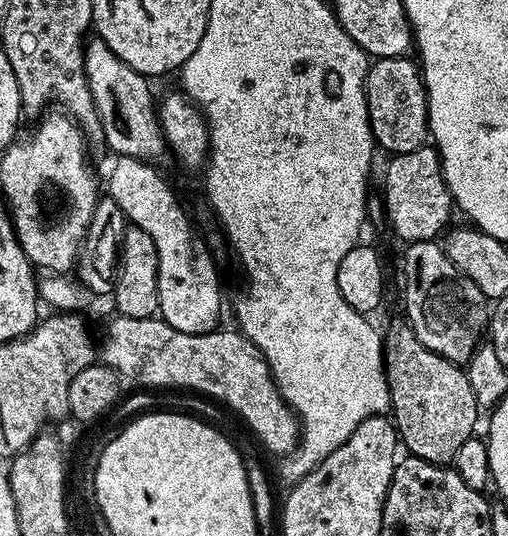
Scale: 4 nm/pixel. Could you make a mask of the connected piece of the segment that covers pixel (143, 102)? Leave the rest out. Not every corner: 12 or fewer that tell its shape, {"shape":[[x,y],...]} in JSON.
{"shape":[[97,36],[84,45],[106,149],[168,153],[148,75]]}

